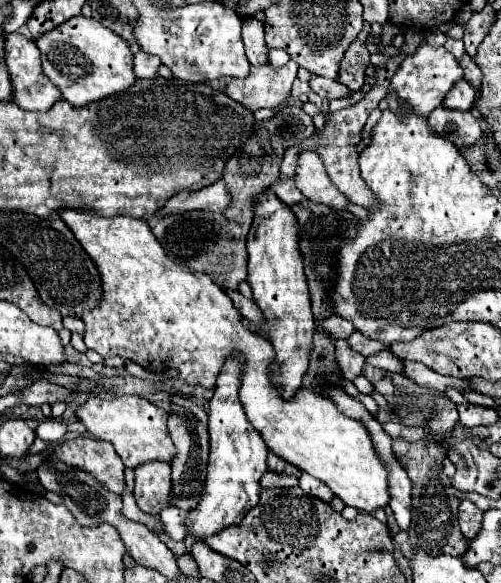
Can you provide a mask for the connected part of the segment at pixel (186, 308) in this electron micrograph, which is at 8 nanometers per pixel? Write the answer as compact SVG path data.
M59 209L59 215L73 231L81 247L95 261L103 279L103 303L95 311L83 313L81 317L85 323L87 349L93 349L103 357L121 355L129 361L139 363L147 371L177 369L181 379L185 379L189 385L203 387L213 387L223 361L231 353L241 353L245 357L245 371L241 379L239 399L245 407L247 419L251 419L253 427L263 435L267 447L273 453L279 453L279 457L283 457L285 461L297 465L301 471L313 475L315 479L321 479L349 507L355 507L363 513L373 513L389 505L389 469L375 453L371 435L363 421L343 415L331 399L323 399L321 395L307 389L297 391L291 401L283 401L267 375L267 367L275 357L271 343L243 327L239 311L233 307L227 293L217 287L209 275L197 275L191 273L187 267L173 263L165 255L145 219L135 219L131 215L105 219L103 215L89 209Z

